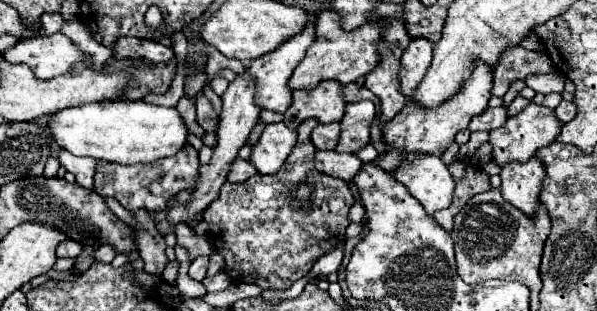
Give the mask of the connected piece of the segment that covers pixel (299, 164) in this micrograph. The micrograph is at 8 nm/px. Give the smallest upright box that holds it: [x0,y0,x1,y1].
[202,120,354,290]

